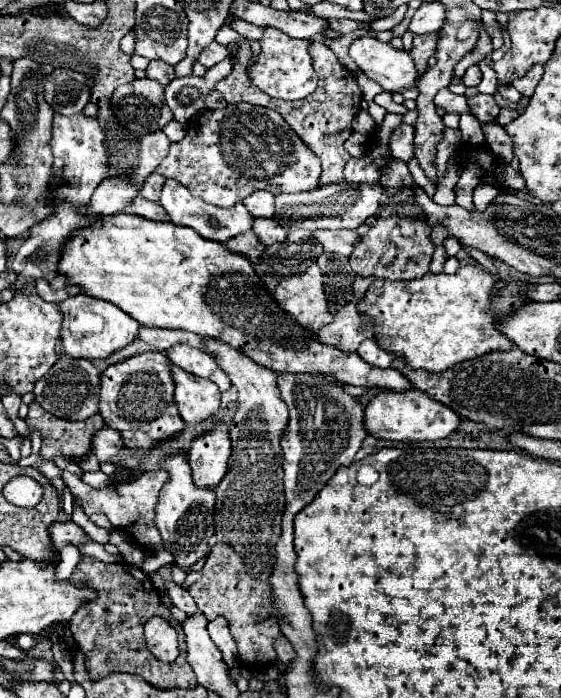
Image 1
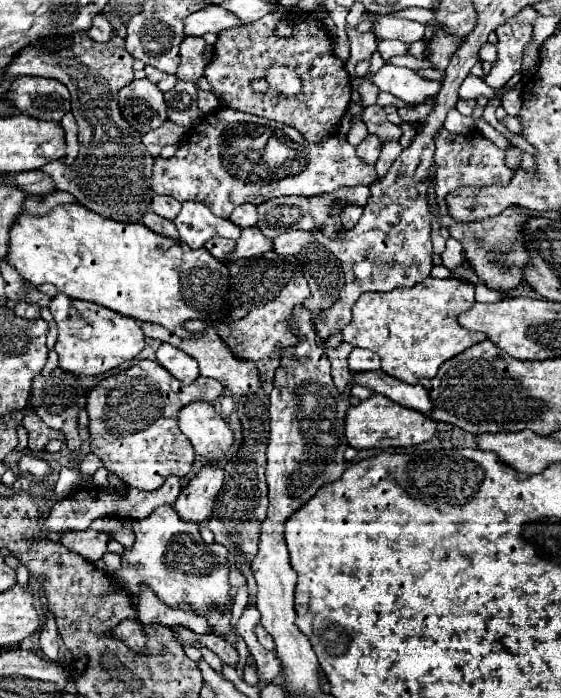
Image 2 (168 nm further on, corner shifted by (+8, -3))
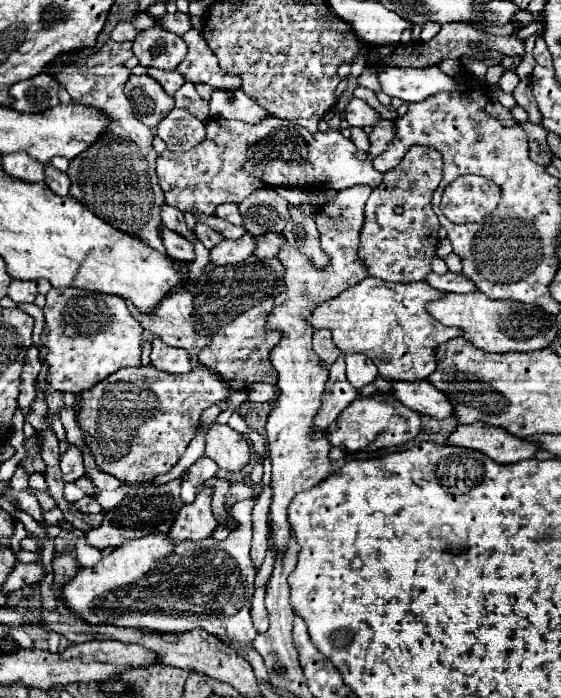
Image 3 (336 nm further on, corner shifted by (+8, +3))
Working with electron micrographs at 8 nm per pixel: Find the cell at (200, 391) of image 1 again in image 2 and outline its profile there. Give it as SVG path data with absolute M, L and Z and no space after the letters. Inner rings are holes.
M187 404L179 410L179 428L191 440L197 454L207 460L223 456L233 444L233 432L227 422L215 412L213 404Z

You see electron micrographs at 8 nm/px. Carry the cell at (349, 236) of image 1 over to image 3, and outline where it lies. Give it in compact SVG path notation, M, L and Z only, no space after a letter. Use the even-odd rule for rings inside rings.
M269 232L269 234L263 234L263 236L257 236L255 238L255 250L253 250L253 256L263 260L263 258L273 258L281 244L283 244L283 234L275 234L275 232Z

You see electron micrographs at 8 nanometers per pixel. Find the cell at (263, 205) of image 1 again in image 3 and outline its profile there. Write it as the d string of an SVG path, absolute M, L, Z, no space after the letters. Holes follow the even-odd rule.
M221 204L221 206L215 210L215 216L223 218L223 220L235 224L235 226L241 226L241 224L243 224L243 222L241 222L241 214L239 214L239 210L237 210L237 204Z

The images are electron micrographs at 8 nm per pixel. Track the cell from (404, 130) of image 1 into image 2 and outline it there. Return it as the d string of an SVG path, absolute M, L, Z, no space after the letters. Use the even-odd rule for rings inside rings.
M373 104L373 106L367 106L361 114L361 120L367 124L367 130L377 134L381 144L385 144L387 140L399 140L401 138L401 128L391 124L387 120L387 112L383 106L379 104Z

